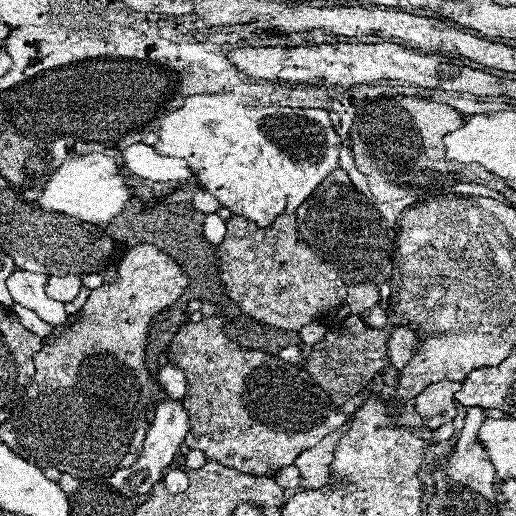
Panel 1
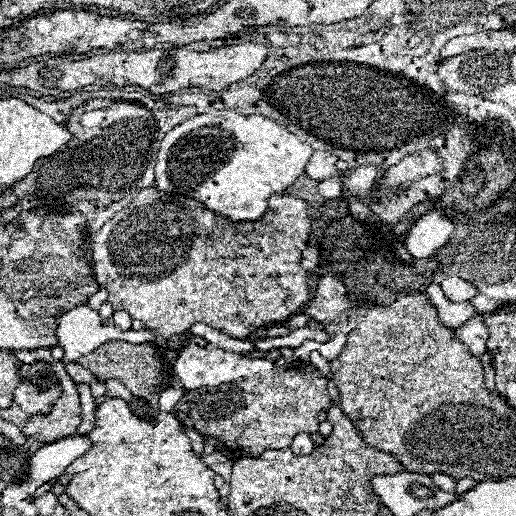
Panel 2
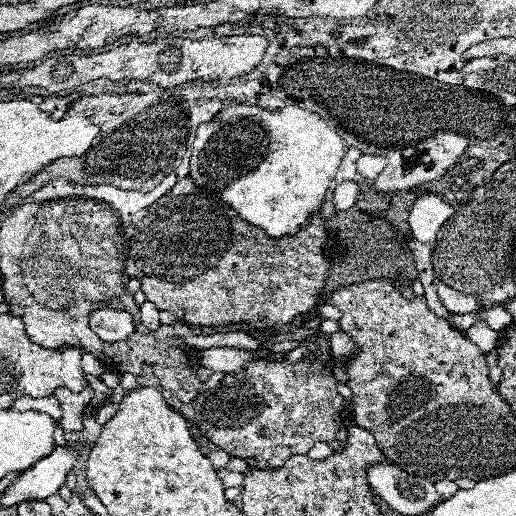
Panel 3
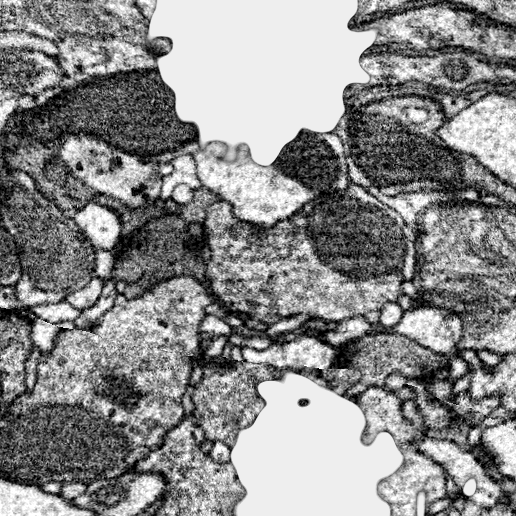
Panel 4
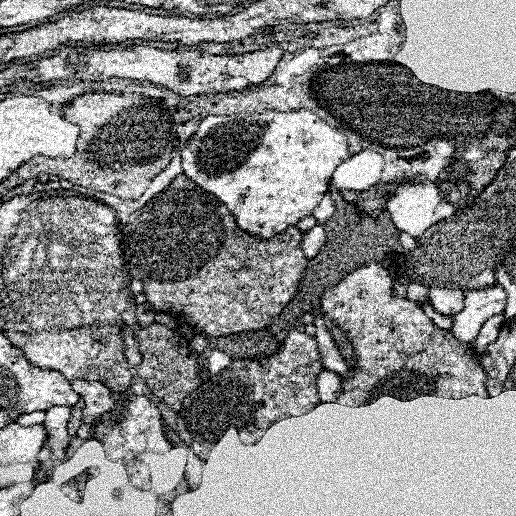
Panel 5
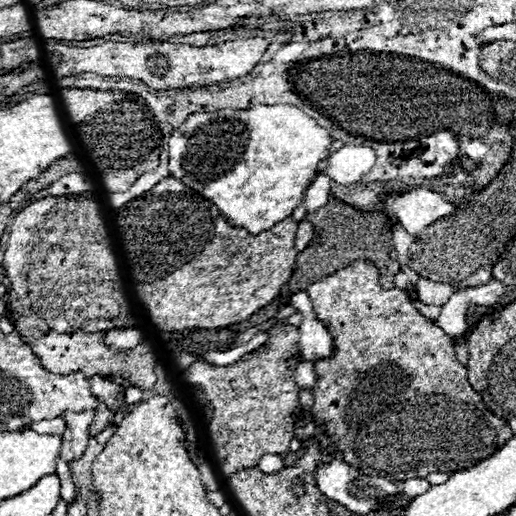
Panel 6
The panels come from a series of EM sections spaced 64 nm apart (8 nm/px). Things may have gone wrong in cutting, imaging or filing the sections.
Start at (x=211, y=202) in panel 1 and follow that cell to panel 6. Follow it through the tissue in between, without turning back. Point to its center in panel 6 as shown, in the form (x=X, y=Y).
(x=318, y=192)

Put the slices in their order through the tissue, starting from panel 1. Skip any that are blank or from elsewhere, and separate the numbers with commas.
1, 5, 6, 3, 4, 2

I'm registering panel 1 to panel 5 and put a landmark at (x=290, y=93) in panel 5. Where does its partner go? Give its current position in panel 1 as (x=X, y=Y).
(x=213, y=79)

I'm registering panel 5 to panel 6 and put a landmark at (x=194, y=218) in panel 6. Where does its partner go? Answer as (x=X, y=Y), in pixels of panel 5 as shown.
(x=206, y=216)

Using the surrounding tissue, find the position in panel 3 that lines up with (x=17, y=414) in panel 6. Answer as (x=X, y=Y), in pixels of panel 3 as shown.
(x=16, y=392)

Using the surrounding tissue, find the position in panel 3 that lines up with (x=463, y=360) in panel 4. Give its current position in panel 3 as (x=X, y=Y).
(x=85, y=348)

